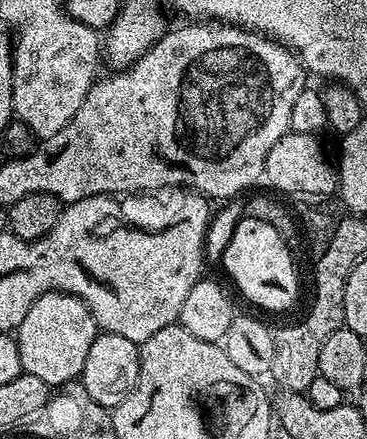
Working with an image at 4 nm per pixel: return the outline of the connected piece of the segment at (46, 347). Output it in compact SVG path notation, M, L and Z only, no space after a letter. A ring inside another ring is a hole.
M63 291L44 293L16 328L23 372L52 385L75 382L81 376L84 361L88 361L88 349L92 349L92 341L99 334L94 314L83 299Z

